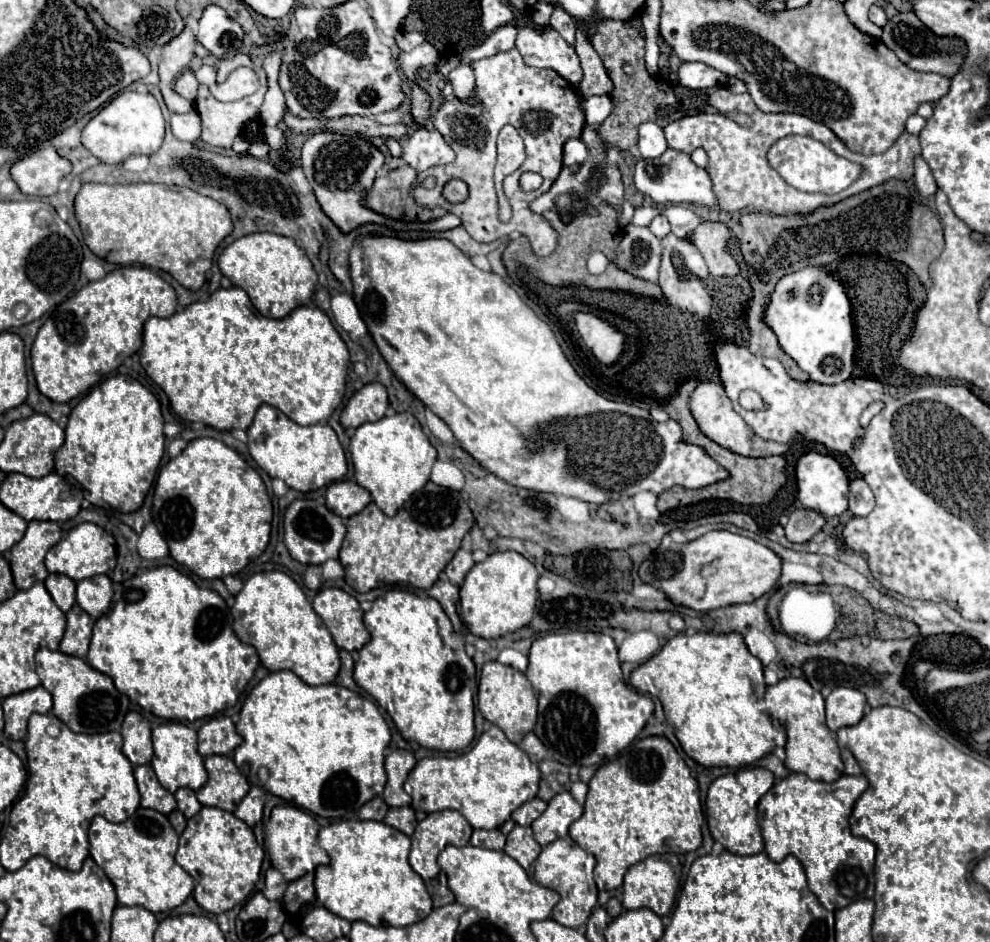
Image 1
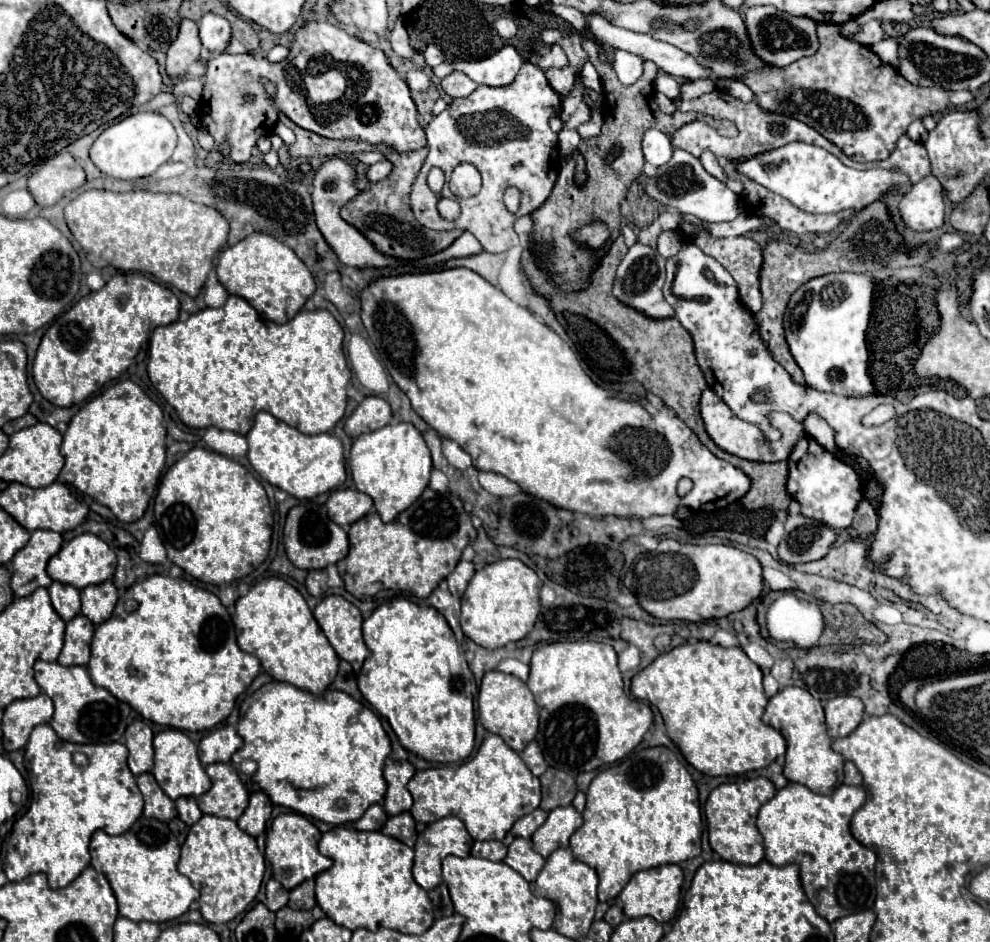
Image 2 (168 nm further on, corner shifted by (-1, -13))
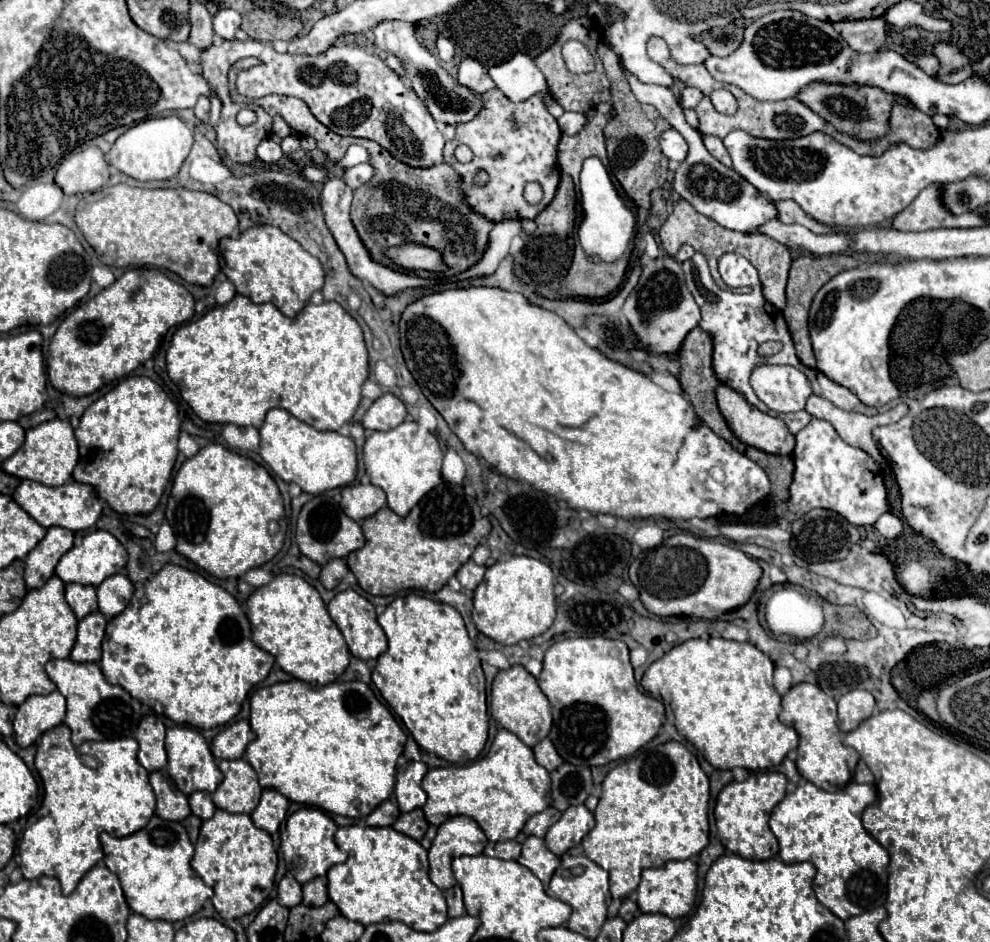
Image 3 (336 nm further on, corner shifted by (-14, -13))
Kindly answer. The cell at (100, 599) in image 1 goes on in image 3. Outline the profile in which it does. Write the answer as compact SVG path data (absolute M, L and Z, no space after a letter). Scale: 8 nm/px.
M127 574L109 576L107 580L103 580L103 584L97 586L99 612L103 612L107 620L111 620L125 610L131 596L133 596L133 582L127 578Z

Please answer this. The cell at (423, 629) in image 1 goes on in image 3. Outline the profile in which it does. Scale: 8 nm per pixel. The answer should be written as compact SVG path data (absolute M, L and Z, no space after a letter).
M405 594L397 596L377 620L387 634L389 648L377 658L377 664L373 668L373 684L379 688L389 708L397 716L401 716L407 730L413 734L415 742L423 750L435 752L439 758L453 764L465 764L475 760L485 748L488 739L489 717L485 704L485 676L481 670L481 660L465 630L461 614L449 604L435 602L417 594Z

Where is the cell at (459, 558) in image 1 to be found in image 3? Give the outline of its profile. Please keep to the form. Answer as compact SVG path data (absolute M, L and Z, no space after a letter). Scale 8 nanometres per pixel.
M467 560L457 572L457 580L461 582L463 592L471 594L477 588L477 584L483 580L483 574L485 574L485 566L479 566L473 560Z

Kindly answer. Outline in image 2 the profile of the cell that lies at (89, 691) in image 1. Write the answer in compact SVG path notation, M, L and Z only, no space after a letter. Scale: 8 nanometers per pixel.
M38 660L34 664L34 672L38 686L54 702L54 716L50 726L62 740L76 744L104 744L122 740L128 726L128 712L124 710L122 702L114 698L106 688L98 688L92 684L86 668Z

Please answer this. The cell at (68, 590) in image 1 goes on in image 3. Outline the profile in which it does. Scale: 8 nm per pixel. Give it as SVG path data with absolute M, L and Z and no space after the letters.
M67 584L65 596L69 606L73 608L75 616L81 620L83 616L91 614L97 610L97 600L95 600L95 586L85 586L85 584Z

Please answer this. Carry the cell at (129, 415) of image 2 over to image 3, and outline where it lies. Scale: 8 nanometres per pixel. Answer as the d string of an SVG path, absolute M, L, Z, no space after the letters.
M145 376L121 380L83 412L81 424L75 430L79 460L91 476L89 484L101 496L111 498L125 514L149 514L155 510L171 478L180 431L177 406L159 384Z

